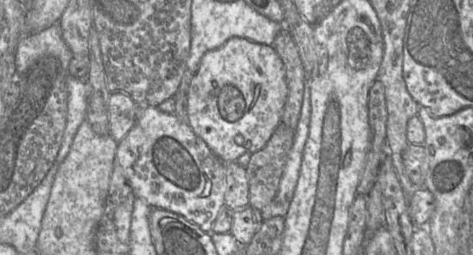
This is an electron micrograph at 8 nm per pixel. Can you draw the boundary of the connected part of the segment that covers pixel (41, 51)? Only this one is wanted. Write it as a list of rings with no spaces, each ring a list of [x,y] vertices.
[[[58,23],[40,32],[25,34],[21,37],[16,51],[16,74],[27,72],[39,60],[46,57],[56,58],[64,71],[74,58],[63,39]]]

